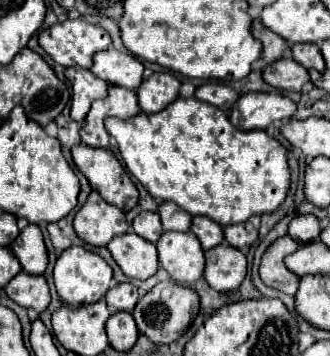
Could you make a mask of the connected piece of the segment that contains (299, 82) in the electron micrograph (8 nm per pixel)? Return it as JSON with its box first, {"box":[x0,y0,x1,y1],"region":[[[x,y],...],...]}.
{"box":[263,57,309,91],"region":[[[283,57],[263,69],[263,79],[277,89],[301,91],[303,85],[309,83],[309,71],[293,59]]]}

